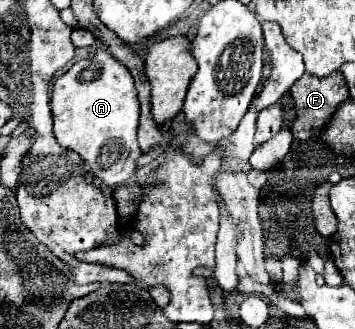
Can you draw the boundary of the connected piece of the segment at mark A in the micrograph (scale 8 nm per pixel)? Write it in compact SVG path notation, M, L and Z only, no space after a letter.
M97 51L83 61L77 61L67 73L53 81L51 113L55 125L55 137L63 149L79 153L83 165L103 185L123 185L137 171L137 159L143 155L137 143L139 125L139 101L133 85L133 77L125 65L121 65L109 51Z

